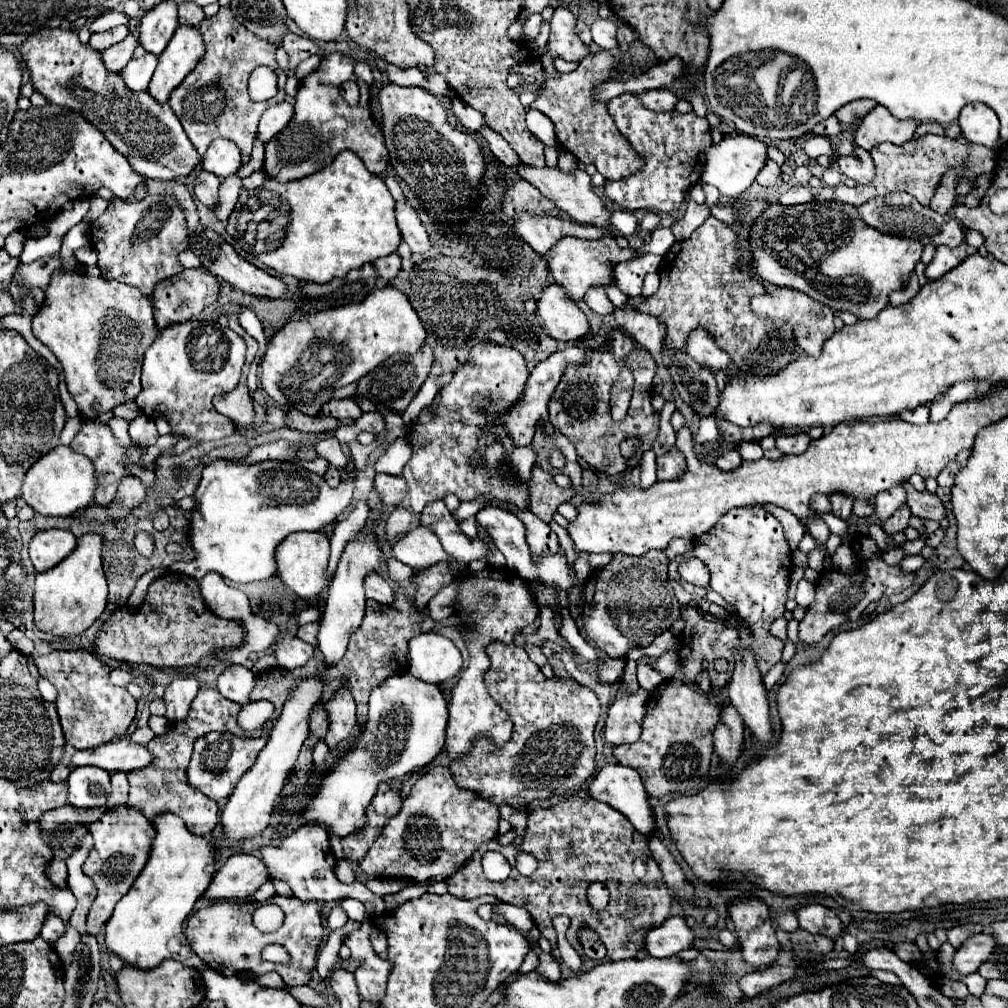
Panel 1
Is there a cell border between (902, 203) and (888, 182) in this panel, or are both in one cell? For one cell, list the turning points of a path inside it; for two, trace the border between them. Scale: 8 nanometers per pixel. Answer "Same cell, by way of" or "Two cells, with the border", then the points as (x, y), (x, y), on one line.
Two cells, with the border (857, 207), (873, 198), (887, 196), (887, 194), (892, 194), (896, 191), (908, 192), (919, 200), (923, 206), (929, 206)

